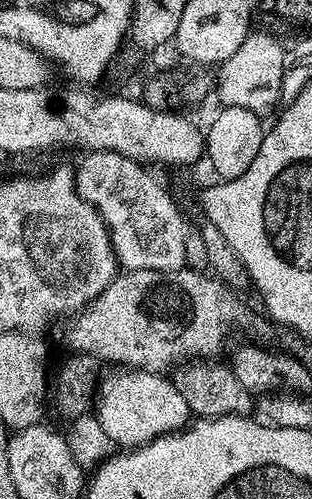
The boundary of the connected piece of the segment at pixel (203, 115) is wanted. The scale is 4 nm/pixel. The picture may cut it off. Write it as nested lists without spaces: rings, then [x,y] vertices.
[[[259,29],[251,32],[237,52],[220,64],[219,71],[222,72],[216,76],[212,90],[193,110],[183,113],[183,123],[191,123],[191,127],[206,127],[217,121],[219,109],[227,107],[249,109],[259,118],[266,118],[276,110],[275,103],[281,97],[285,51],[284,44],[281,45],[273,36]]]

